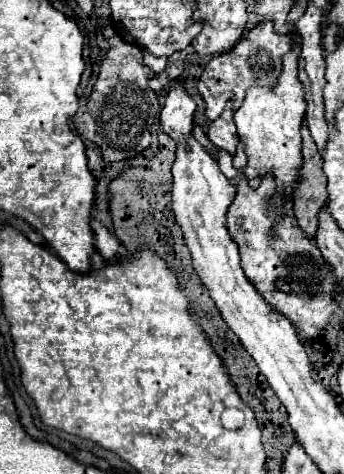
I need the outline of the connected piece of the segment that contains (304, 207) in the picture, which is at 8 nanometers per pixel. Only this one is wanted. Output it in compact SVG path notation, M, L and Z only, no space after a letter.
M306 123L302 127L302 155L304 165L300 171L302 179L294 195L294 217L304 235L308 235L308 239L314 239L318 229L318 213L326 205L328 193L326 193L326 175L322 171L322 157L316 149L316 143L310 137Z

